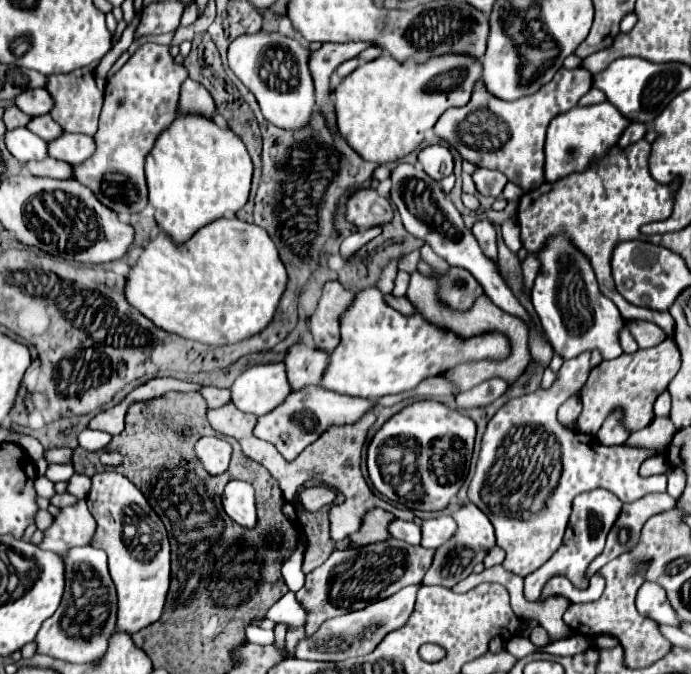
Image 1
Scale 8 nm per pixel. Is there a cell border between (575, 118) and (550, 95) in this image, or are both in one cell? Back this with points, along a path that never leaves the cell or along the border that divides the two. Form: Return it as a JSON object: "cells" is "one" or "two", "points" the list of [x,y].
{"cells":"two","points":[[545,182],[545,153],[543,150],[548,125],[556,115],[565,113],[579,104]]}

